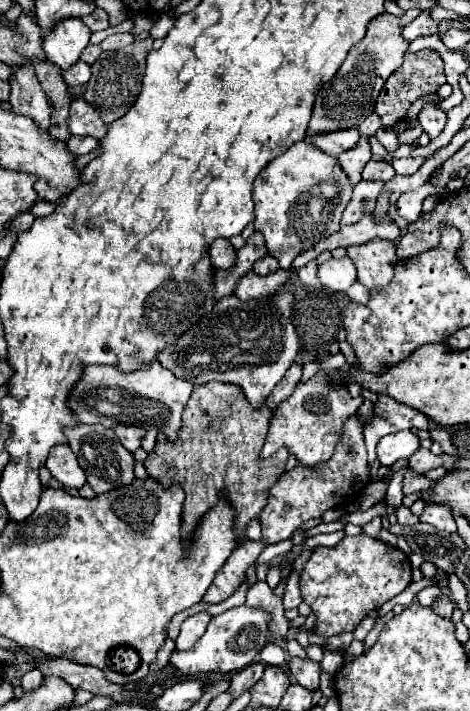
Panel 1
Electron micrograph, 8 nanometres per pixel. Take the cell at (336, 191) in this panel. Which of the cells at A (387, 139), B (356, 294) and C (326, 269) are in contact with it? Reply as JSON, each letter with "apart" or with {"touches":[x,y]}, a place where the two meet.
{"A":"apart","B":"apart","C":"apart"}

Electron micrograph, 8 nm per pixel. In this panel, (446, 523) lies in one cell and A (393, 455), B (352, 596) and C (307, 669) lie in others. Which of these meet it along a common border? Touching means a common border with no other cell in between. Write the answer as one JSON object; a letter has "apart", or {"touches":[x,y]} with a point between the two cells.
{"A":"apart","B":"apart","C":"apart"}

